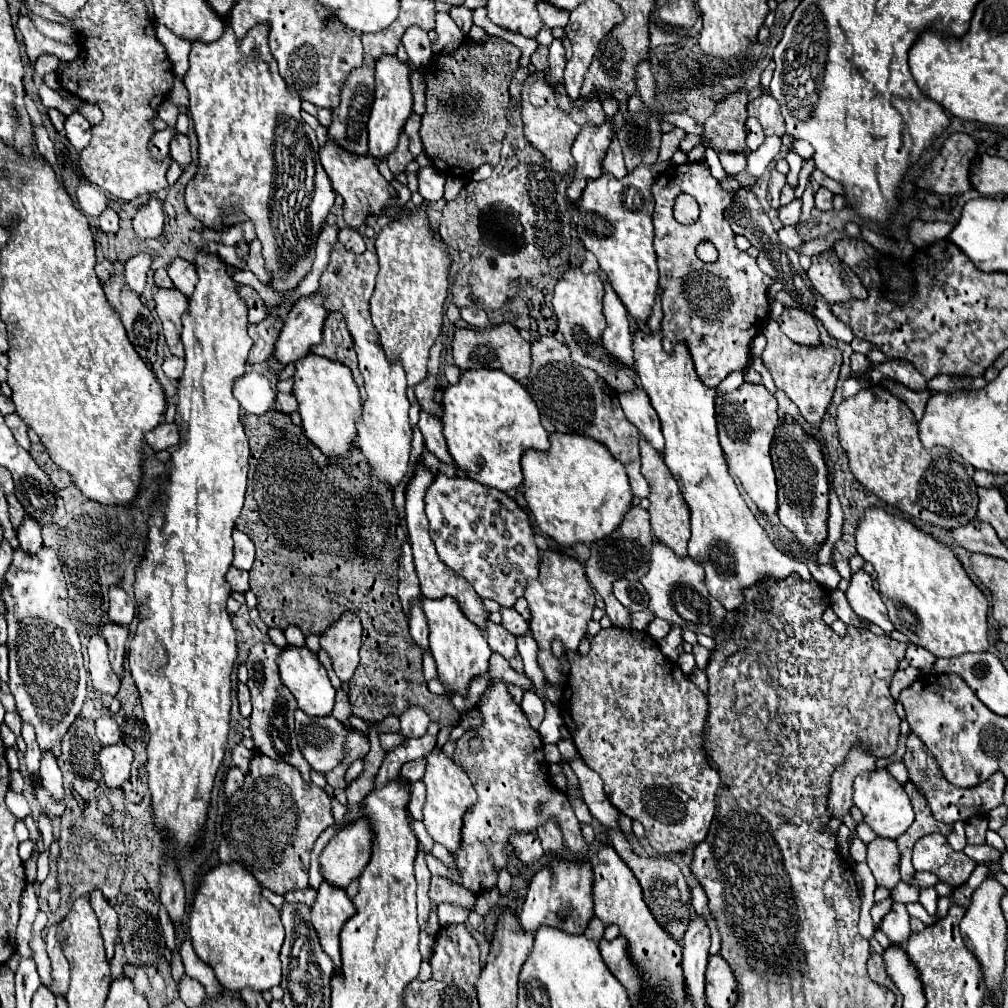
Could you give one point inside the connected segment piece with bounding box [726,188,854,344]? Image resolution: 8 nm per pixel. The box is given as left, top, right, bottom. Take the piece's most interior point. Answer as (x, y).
(781, 263)

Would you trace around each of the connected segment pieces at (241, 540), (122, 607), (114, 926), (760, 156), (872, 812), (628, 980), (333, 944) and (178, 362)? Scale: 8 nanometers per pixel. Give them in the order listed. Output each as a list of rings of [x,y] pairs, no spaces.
[[[234,530],[234,566],[240,568],[240,570],[250,570],[252,568],[252,562],[254,562],[254,544],[252,540],[240,532],[240,530]]]
[[[110,586],[108,598],[110,598],[110,610],[108,610],[110,620],[122,626],[128,626],[136,614],[136,606],[132,598],[120,586]]]
[[[100,890],[90,892],[90,904],[92,904],[92,908],[98,916],[106,954],[108,954],[108,960],[110,960],[114,956],[114,944],[118,940],[118,914],[114,912],[114,908],[108,904],[106,896]]]
[[[768,136],[766,142],[764,142],[758,150],[754,150],[754,152],[748,154],[746,174],[752,176],[754,180],[760,180],[762,174],[764,174],[764,170],[766,170],[766,166],[768,166],[768,164],[774,160],[774,156],[778,154],[780,146],[782,146],[782,136]]]
[[[886,770],[866,772],[854,780],[854,806],[864,814],[864,822],[880,838],[896,840],[914,822],[914,810],[910,798],[906,796],[902,784],[898,784]]]
[[[618,936],[616,940],[600,940],[600,954],[602,960],[608,964],[608,970],[622,982],[622,986],[628,990],[632,1006],[636,1006],[642,990],[642,982],[638,980],[638,972],[630,966],[628,954],[626,954],[626,940]]]
[[[326,880],[318,888],[318,898],[312,906],[312,924],[320,936],[324,952],[334,960],[336,970],[340,968],[340,946],[338,934],[342,924],[356,912],[352,900],[346,896],[344,888],[334,888]]]
[[[166,358],[164,364],[162,364],[162,370],[164,374],[170,378],[170,380],[178,380],[182,376],[182,368],[184,368],[184,360],[182,358]]]

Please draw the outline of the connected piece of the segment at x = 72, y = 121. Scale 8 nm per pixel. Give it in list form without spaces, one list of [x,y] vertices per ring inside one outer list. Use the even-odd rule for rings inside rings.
[[[74,112],[66,118],[66,136],[76,150],[82,150],[90,144],[92,126],[80,112]]]

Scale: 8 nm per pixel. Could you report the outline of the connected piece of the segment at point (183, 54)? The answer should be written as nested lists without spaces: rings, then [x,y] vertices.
[[[156,24],[156,36],[158,40],[166,46],[166,52],[174,64],[174,74],[176,76],[184,76],[188,70],[188,52],[190,52],[190,44],[186,40],[180,40],[178,36],[174,36],[174,32],[170,32],[166,26]]]

